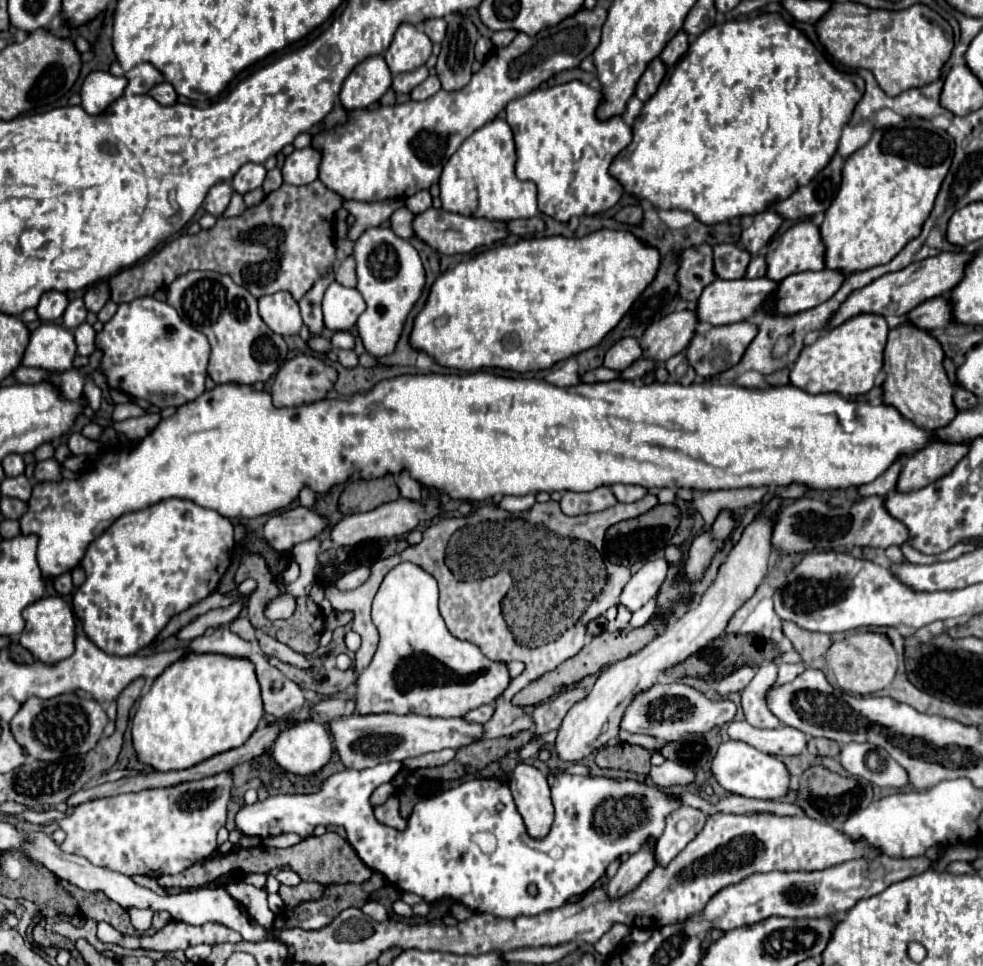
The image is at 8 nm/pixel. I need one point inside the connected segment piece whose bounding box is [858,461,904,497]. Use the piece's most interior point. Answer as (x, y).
(886, 481)

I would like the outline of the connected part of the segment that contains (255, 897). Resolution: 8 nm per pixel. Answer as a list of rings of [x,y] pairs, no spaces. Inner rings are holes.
[[[236,881],[226,885],[226,891],[232,899],[248,907],[248,913],[262,925],[262,927],[272,927],[274,923],[274,913],[270,911],[266,903],[266,889],[256,889],[254,885],[248,885],[244,881]]]

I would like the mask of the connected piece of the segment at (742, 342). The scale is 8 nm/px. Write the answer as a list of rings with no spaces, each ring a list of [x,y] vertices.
[[[752,321],[712,327],[704,335],[694,335],[686,357],[698,375],[718,375],[740,361],[744,349],[748,347],[748,341],[756,337],[756,329],[758,325]]]

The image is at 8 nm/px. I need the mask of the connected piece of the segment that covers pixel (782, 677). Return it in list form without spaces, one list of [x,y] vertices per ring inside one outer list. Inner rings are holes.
[[[780,663],[778,665],[778,677],[776,677],[776,681],[774,681],[774,685],[768,689],[768,691],[772,691],[772,689],[776,689],[776,685],[784,685],[784,683],[788,683],[788,681],[792,681],[796,675],[800,675],[804,671],[804,663],[796,663],[796,665],[788,665],[788,663]]]

